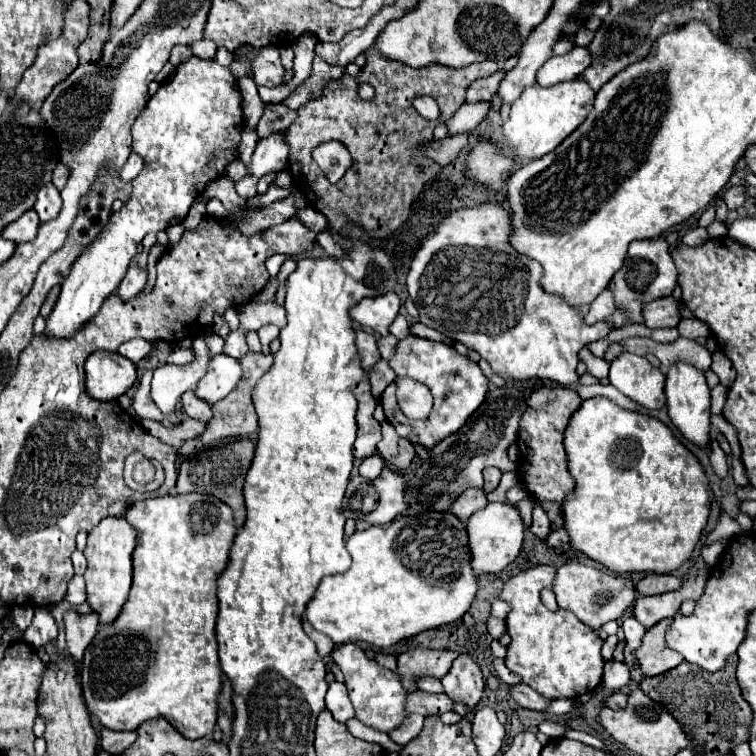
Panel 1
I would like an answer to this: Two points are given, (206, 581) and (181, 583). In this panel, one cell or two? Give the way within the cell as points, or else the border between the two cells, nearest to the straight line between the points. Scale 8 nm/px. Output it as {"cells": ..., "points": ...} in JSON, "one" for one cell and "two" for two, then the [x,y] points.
{"cells":"one","points":[[205,588]]}

